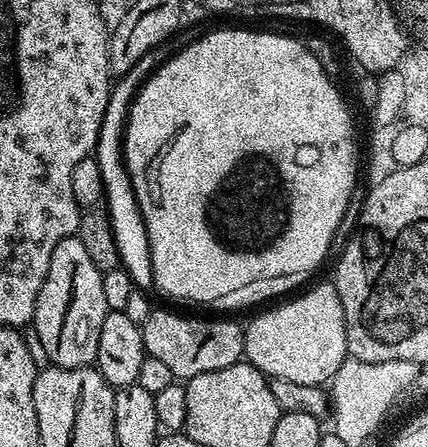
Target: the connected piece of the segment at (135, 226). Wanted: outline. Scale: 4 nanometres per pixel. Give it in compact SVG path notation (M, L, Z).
M167 47L151 48L126 75L113 83L112 93L106 106L104 121L100 127L100 137L96 143L94 157L100 164L102 182L104 183L103 199L106 201L108 217L114 226L114 242L118 242L118 254L121 265L127 270L133 285L140 290L153 287L152 263L150 262L150 242L146 238L146 226L140 213L140 207L134 194L132 179L128 176L128 166L124 163L124 134L128 122L128 114L136 93L141 84L168 59L170 52Z

